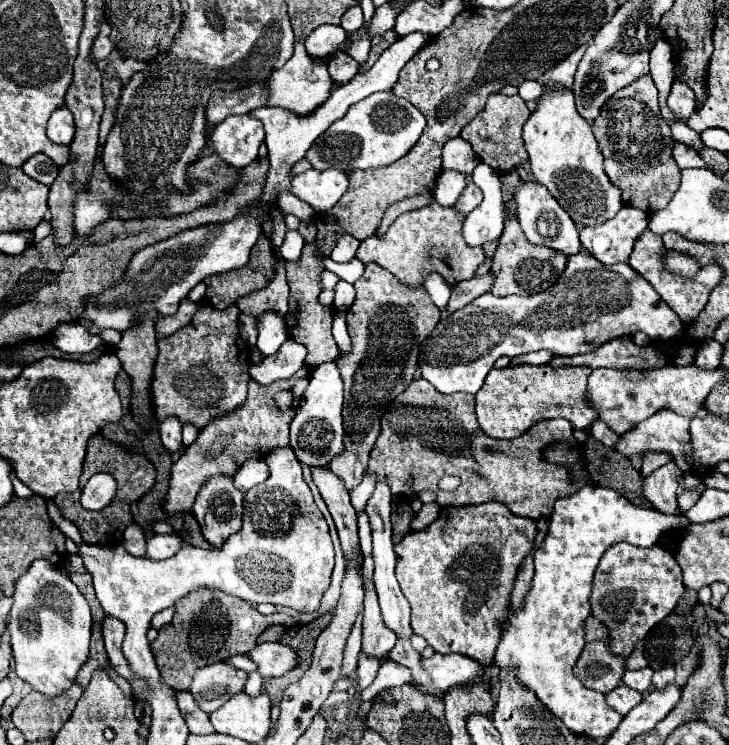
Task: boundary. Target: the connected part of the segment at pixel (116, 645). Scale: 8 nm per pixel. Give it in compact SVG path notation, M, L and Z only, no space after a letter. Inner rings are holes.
M107 616L103 620L103 640L109 654L109 660L113 660L113 668L117 668L117 674L123 674L127 680L133 682L133 674L129 672L129 664L121 652L121 642L125 638L125 624L113 616Z

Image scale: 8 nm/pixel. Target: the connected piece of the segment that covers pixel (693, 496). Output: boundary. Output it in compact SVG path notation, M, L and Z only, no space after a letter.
M701 482L697 488L693 488L693 490L685 490L683 494L679 494L677 496L677 504L679 504L679 510L681 512L687 512L697 500L699 500L699 496L705 492L705 482Z

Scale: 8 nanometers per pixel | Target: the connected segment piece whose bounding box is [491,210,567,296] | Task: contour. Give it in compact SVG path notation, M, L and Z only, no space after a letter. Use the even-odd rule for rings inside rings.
M505 210L505 230L503 230L503 236L499 238L495 256L491 260L491 274L495 276L491 294L495 294L495 296L539 294L539 292L551 288L559 280L565 266L567 266L567 256L565 254L561 254L553 248L533 246L525 238L525 234L521 232L519 220Z

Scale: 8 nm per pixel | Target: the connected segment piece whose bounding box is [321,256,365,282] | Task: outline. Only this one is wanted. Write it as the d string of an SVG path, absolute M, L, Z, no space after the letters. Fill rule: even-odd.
M329 256L321 258L321 260L323 260L325 270L333 270L341 280L347 280L347 282L355 282L357 278L363 276L363 270L365 270L365 264L361 264L359 258L353 258L349 262L345 262L345 264L333 262Z

